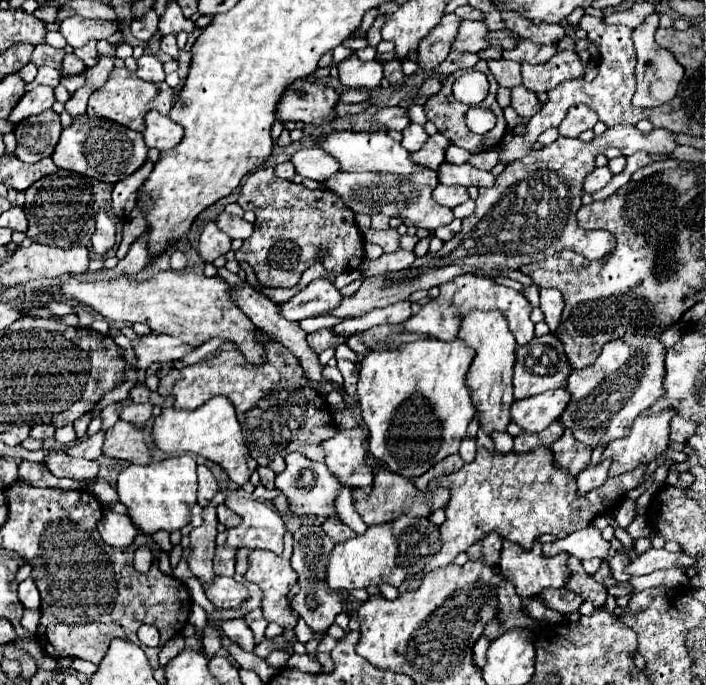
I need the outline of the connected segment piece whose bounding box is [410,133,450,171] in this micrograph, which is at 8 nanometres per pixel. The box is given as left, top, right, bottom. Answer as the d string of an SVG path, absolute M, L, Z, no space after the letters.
M436 133L426 141L426 147L422 147L422 151L410 153L410 159L414 159L414 163L422 163L422 167L438 171L440 163L444 161L446 145L450 145L450 141L442 133Z

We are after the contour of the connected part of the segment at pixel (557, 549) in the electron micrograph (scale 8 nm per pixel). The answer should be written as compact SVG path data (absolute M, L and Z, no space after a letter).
M584 527L580 531L570 533L564 539L556 539L552 543L542 545L542 553L546 557L554 557L554 555L560 555L560 553L570 553L580 561L592 559L592 557L606 559L608 549L610 549L610 543L602 539L600 529L596 529L596 527Z

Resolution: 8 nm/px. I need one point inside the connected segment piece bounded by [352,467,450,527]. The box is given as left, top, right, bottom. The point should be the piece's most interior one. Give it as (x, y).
(392, 495)

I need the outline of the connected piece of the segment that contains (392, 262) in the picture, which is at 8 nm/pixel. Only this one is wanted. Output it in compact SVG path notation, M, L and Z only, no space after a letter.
M396 251L396 253L384 253L380 259L376 261L364 261L360 271L366 277L374 277L374 275L388 275L390 271L402 271L406 267L410 267L410 263L414 263L414 253L412 251Z

